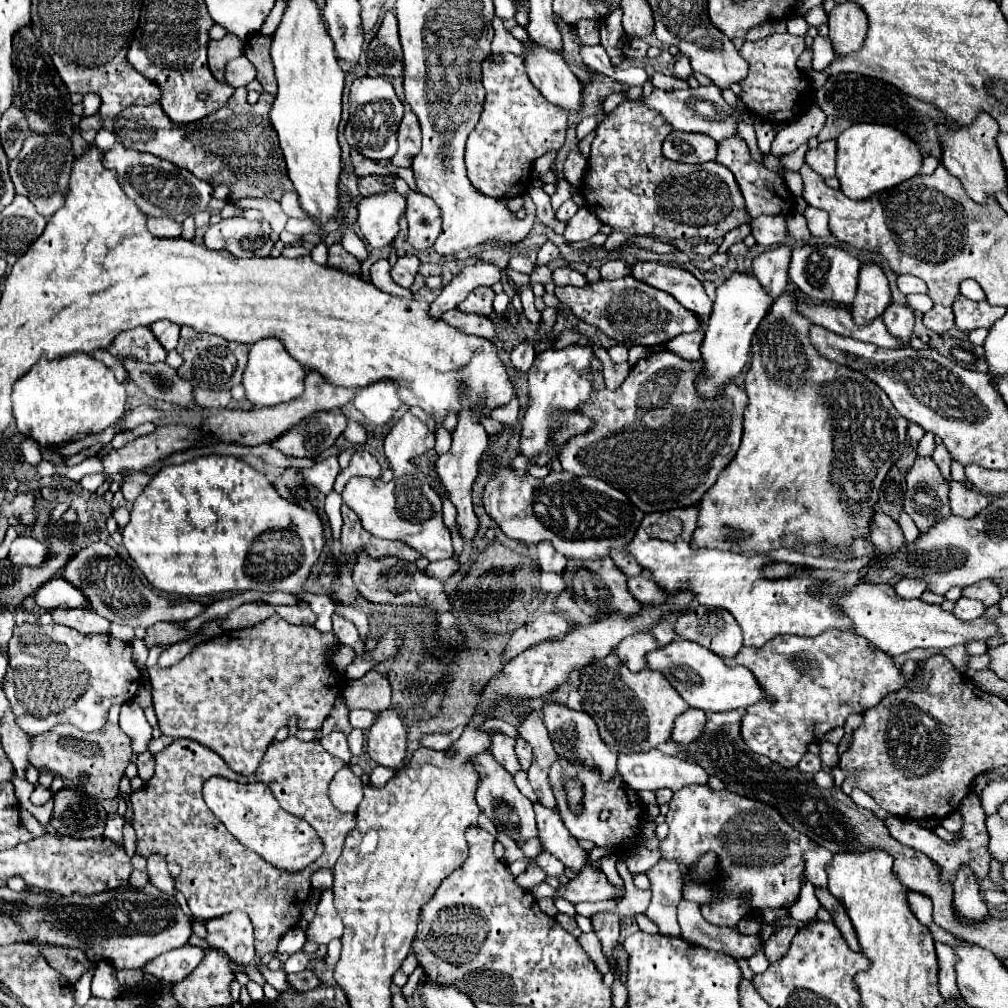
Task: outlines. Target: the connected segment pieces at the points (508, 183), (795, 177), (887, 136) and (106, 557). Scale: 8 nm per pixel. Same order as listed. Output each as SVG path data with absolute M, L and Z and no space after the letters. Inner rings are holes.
M491 54L483 60L483 78L485 86L485 106L481 112L481 120L475 126L473 134L467 138L467 150L465 150L465 164L467 174L473 186L477 186L483 194L493 198L513 198L523 196L529 190L531 184L531 166L533 162L543 156L547 150L559 150L565 140L567 130L567 116L557 110L557 106L549 106L541 94L537 94L537 88L529 82L527 70L523 66L523 60L515 54Z
M786 171L784 179L790 192L795 197L802 197L803 182L801 175L798 172Z
M853 124L837 138L837 180L841 192L851 200L867 200L877 192L893 188L919 174L921 152L905 134L891 126Z
M95 542L89 548L75 554L69 564L65 566L63 578L73 582L85 590L91 608L115 624L127 624L133 628L149 628L157 622L185 622L199 616L205 610L205 604L187 598L173 598L173 596L159 596L151 588L137 586L137 576L119 554L107 546L105 542Z

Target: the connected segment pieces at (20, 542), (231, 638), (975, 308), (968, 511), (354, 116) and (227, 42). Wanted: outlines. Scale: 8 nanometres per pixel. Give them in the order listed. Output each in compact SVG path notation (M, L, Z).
M19 534L15 538L15 542L11 544L11 552L9 552L9 560L15 566L41 566L49 560L51 552L47 542L39 542L35 538L23 536Z
M277 614L251 626L225 632L217 638L197 644L183 660L169 668L149 668L149 680L153 686L153 708L159 720L159 728L171 738L189 738L203 746L209 746L219 754L231 770L249 776L259 766L267 746L273 742L281 728L289 726L289 718L297 714L299 730L321 730L325 718L341 698L345 678L331 668L333 650L339 640L333 632L319 632L315 626L293 626L281 620Z
M959 294L953 304L953 314L955 314L955 328L969 334L975 328L991 328L995 320L1003 316L1003 308L991 306L985 300L975 302Z
M949 482L949 502L951 502L951 514L961 518L973 518L983 508L987 508L989 498L985 494L979 494L977 490L971 490L965 484Z
M355 78L351 84L351 94L349 94L349 122L345 128L345 140L349 142L351 148L361 152L365 158L371 160L389 160L397 152L397 128L403 118L403 104L397 98L393 84L383 78Z
M225 34L225 38L221 40L209 40L207 44L207 58L209 58L209 68L211 68L211 74L223 82L223 70L225 70L225 64L237 56L243 54L243 44L233 38L231 34Z

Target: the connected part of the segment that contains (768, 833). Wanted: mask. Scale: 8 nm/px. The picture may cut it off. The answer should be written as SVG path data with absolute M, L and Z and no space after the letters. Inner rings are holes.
M697 784L673 794L665 822L669 824L669 836L659 844L661 860L693 868L703 854L713 852L717 856L719 876L709 882L717 900L701 906L701 914L709 924L733 928L753 912L787 908L799 898L801 880L805 878L803 856L817 844L807 834L797 832L775 806L729 790L713 790L709 784Z

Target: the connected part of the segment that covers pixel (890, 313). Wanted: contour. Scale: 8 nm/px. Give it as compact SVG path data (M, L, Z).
M891 304L889 310L885 310L885 314L883 314L883 322L891 336L895 336L905 346L909 346L909 340L913 336L913 324L915 324L915 316L913 316L911 308Z

